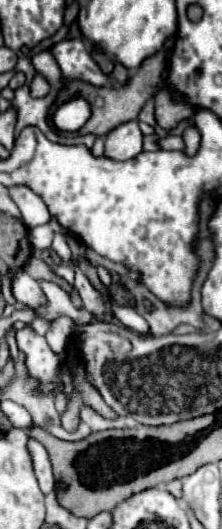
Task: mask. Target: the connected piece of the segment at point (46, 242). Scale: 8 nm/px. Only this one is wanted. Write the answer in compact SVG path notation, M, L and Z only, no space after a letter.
M51 220L51 222L45 224L45 226L37 226L37 228L33 228L33 230L29 232L29 238L31 238L33 248L39 248L39 250L49 248L55 232L65 232L65 230L57 224L57 220Z

